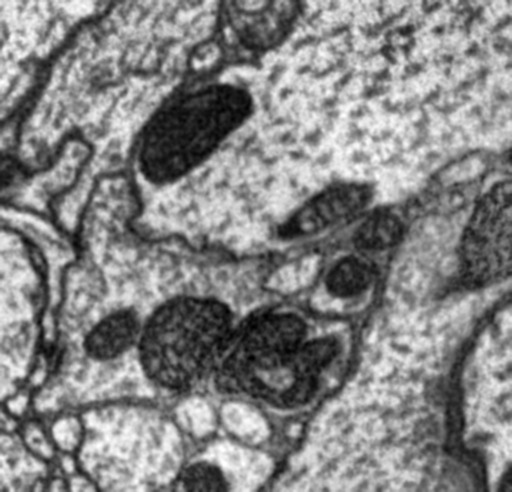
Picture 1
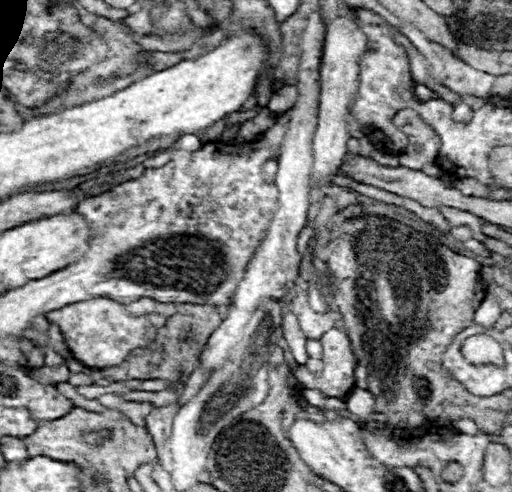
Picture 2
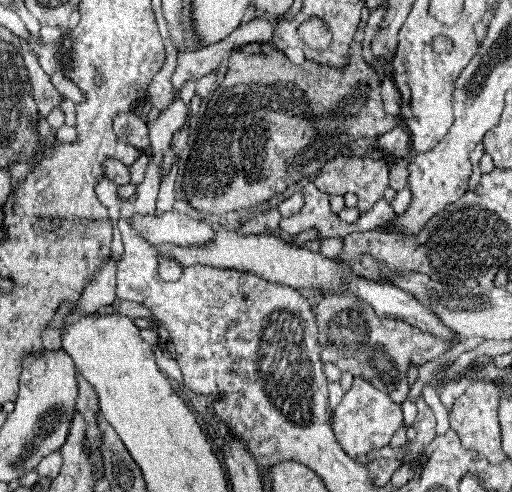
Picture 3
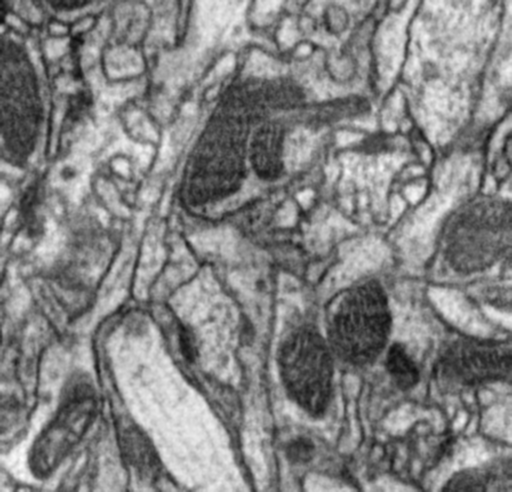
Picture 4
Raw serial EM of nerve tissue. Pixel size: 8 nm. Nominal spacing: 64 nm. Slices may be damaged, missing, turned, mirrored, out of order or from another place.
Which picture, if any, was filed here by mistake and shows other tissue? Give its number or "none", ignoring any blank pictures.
1

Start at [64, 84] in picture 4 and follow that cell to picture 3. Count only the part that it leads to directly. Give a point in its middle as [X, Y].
[60, 81]

